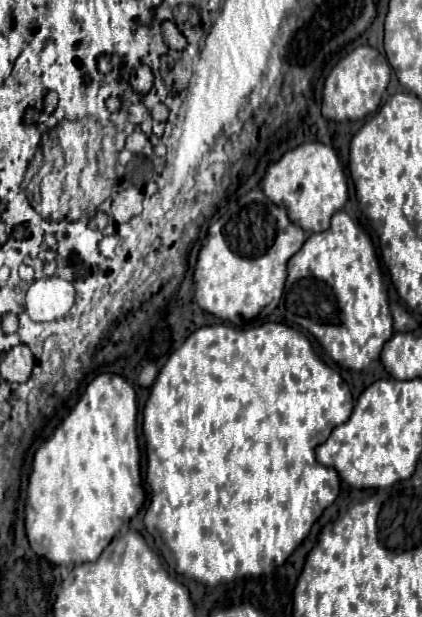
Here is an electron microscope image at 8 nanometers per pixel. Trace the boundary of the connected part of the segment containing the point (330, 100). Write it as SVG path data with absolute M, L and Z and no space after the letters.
M357 46L333 66L325 80L321 104L323 116L329 120L359 120L373 114L381 104L381 96L389 84L389 76L391 66L383 54L379 54L371 46Z

